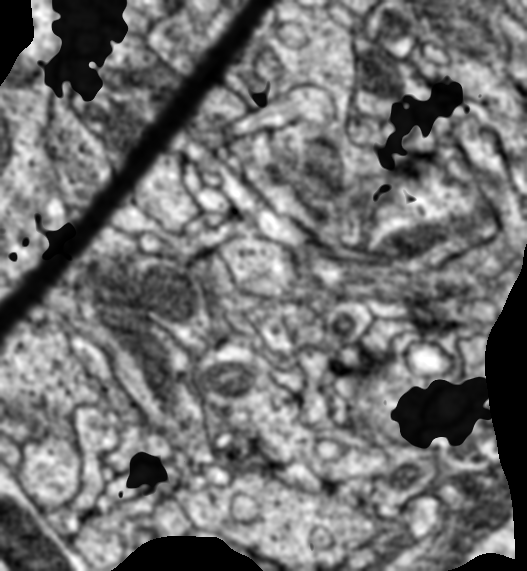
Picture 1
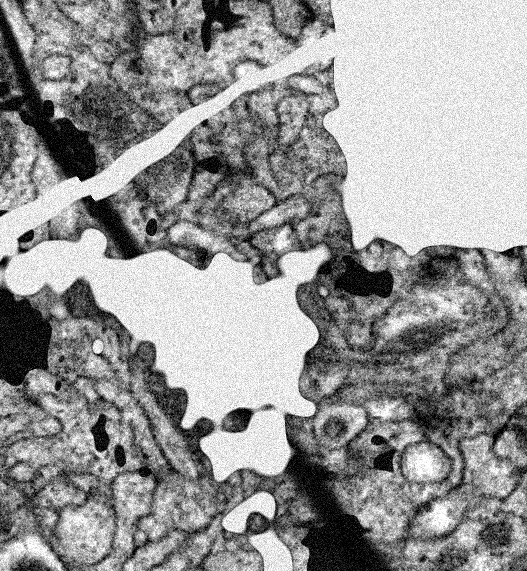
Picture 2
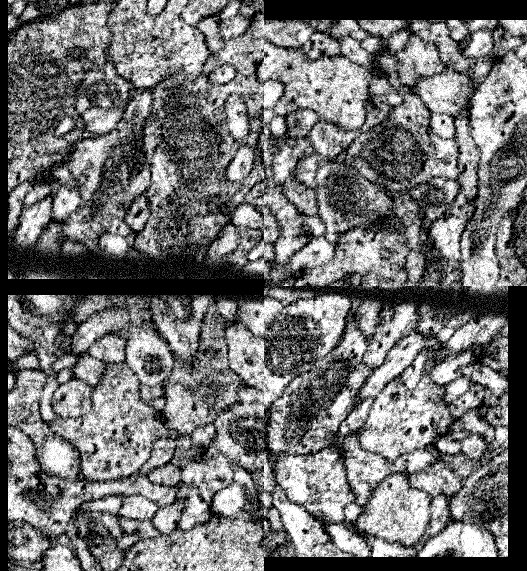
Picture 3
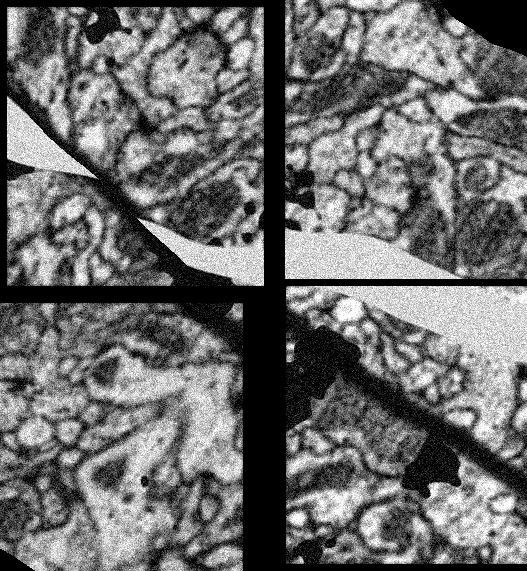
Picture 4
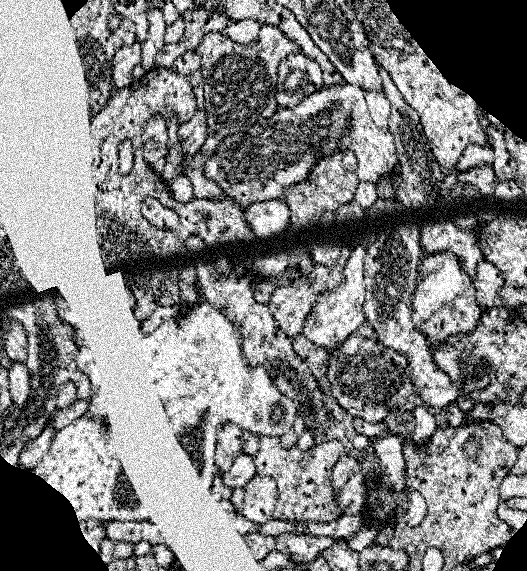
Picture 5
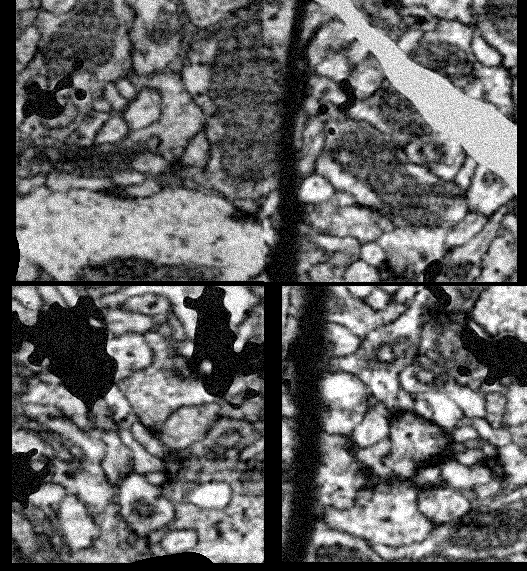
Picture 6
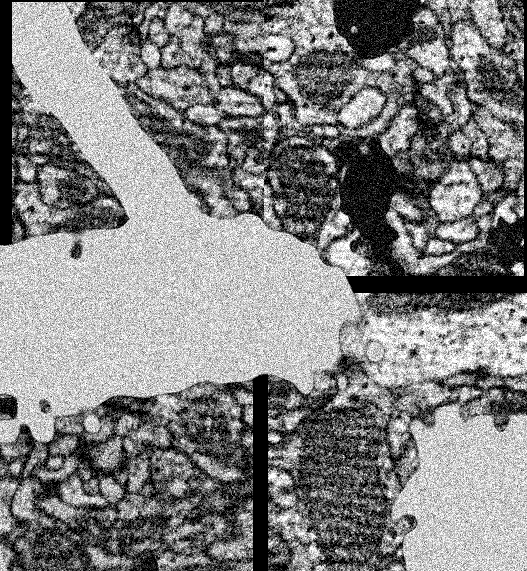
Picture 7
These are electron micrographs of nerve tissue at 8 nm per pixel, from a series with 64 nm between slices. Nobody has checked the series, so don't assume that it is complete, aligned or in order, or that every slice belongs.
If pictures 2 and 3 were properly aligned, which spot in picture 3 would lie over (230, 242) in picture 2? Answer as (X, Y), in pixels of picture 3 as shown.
(273, 263)

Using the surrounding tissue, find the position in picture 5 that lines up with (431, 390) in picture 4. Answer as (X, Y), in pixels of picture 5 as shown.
(157, 167)

